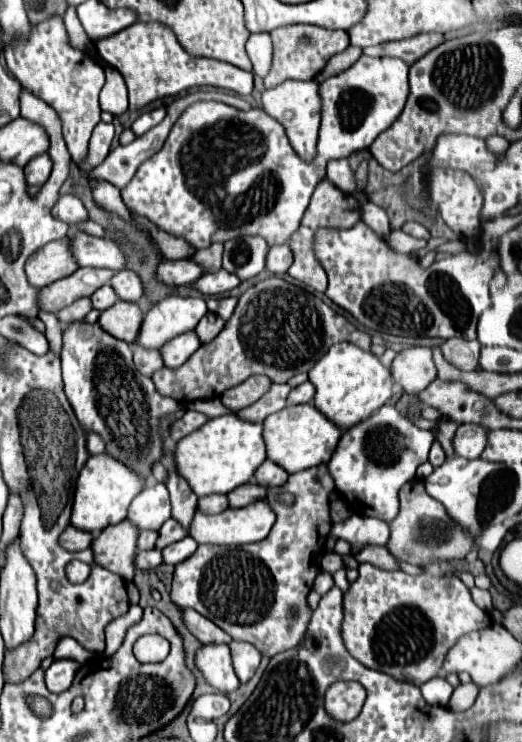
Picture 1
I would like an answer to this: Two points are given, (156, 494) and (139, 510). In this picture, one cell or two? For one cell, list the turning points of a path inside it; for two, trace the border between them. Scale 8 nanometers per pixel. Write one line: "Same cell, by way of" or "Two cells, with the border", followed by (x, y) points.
Same cell, by way of (145, 499)

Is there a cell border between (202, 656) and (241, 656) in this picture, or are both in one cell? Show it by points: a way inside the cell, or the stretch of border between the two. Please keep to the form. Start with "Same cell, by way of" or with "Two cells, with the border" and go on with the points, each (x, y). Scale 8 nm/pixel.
Two cells, with the border (229, 645), (233, 669), (235, 671), (235, 674), (238, 676), (238, 679), (240, 680), (241, 684)

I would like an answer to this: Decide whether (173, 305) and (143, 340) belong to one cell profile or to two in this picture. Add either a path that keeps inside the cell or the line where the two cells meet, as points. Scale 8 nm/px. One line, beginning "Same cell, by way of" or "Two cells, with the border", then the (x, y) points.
Same cell, by way of (167, 321), (158, 336)

